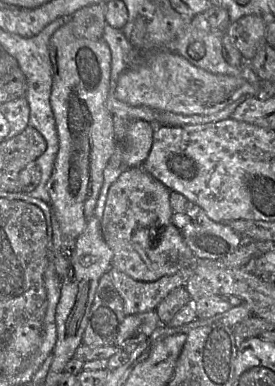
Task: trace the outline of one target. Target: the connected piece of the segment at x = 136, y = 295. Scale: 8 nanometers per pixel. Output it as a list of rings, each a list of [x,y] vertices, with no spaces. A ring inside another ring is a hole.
[[[187,266],[153,282],[134,280],[114,267],[111,267],[108,272],[122,299],[124,313],[128,316],[156,310],[172,290],[185,286],[193,274],[193,266]]]

